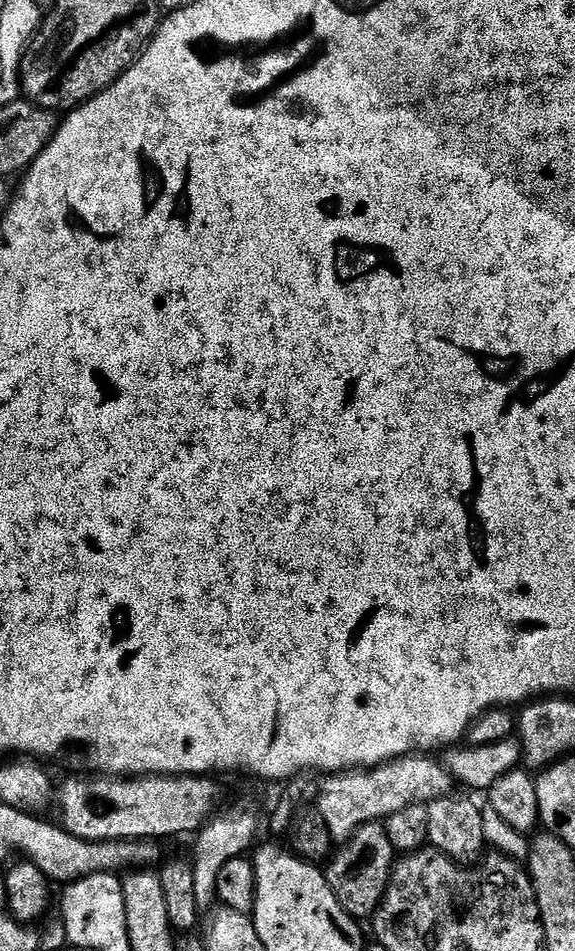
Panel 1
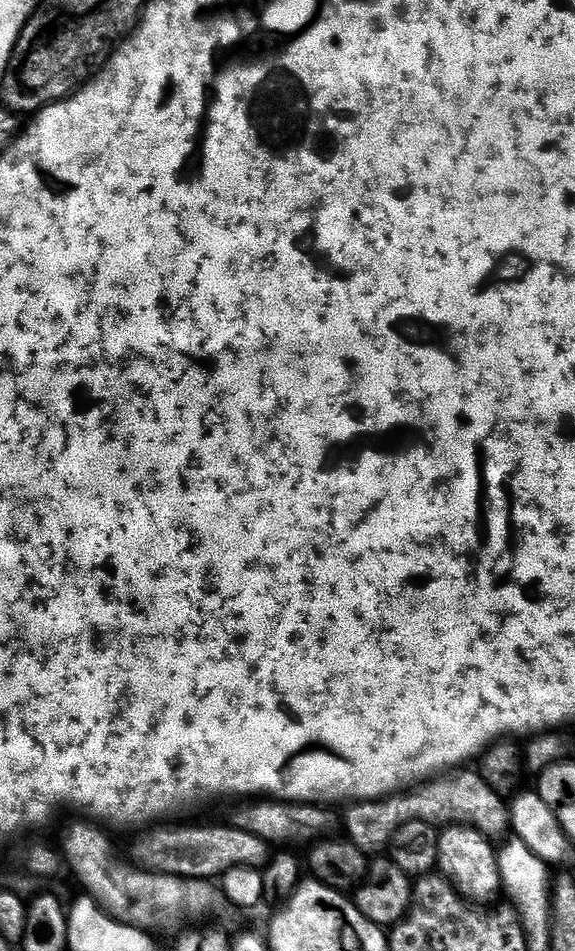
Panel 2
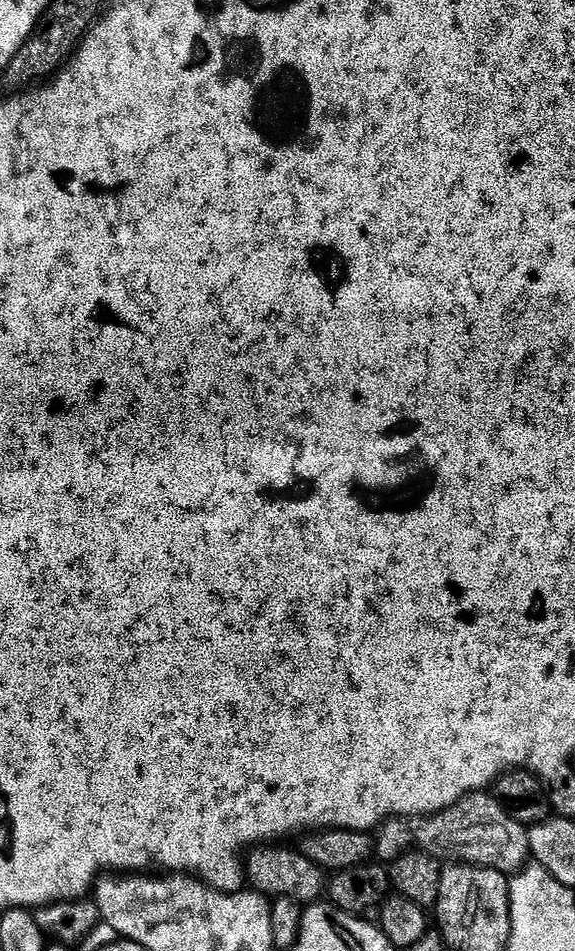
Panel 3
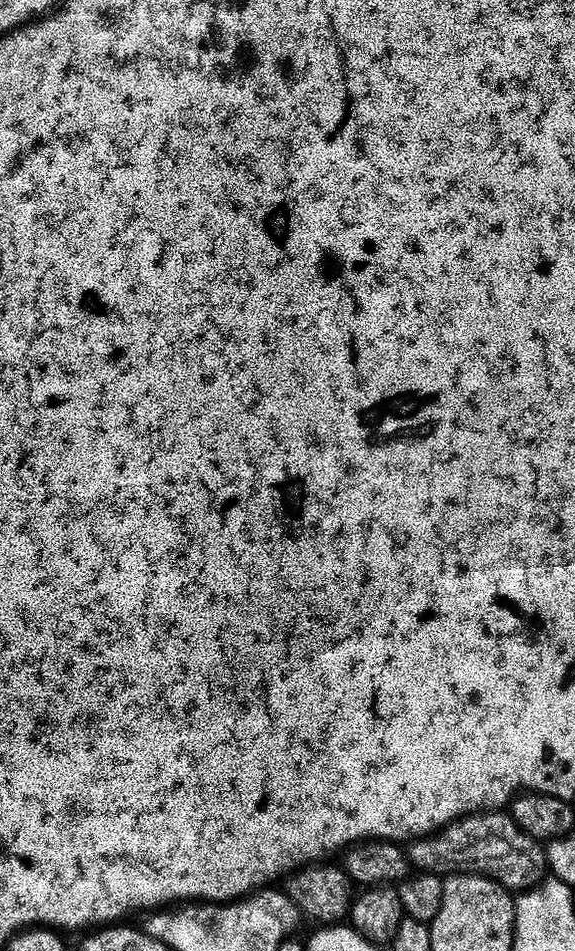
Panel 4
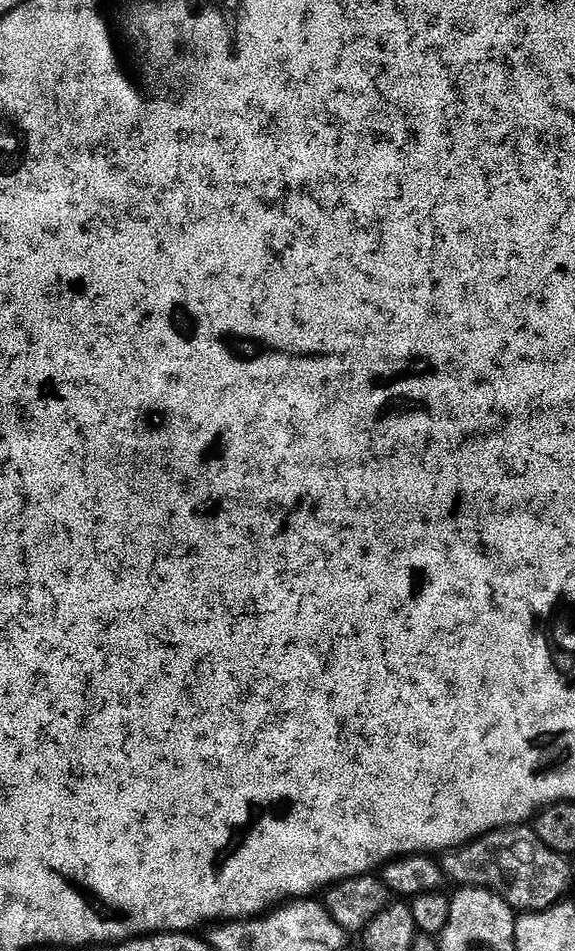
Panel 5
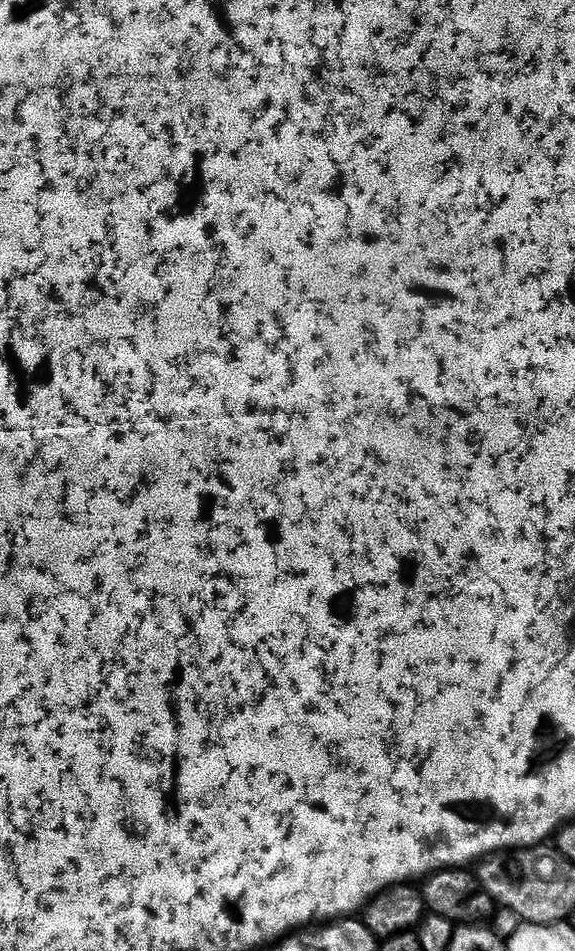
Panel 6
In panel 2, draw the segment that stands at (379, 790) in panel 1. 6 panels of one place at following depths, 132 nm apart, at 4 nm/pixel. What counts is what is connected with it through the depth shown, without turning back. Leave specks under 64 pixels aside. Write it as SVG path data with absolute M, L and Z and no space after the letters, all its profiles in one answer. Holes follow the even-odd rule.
M460 770L447 778L425 782L403 794L383 800L361 800L347 809L348 817L342 824L348 827L347 839L366 854L380 854L389 847L393 834L406 822L421 820L433 826L463 826L476 828L483 836L507 837L510 832L510 808L480 777L479 771ZM457 775L457 776L456 776ZM452 776L452 777L451 777ZM448 779L449 780L444 780ZM376 852L376 853L372 853Z

